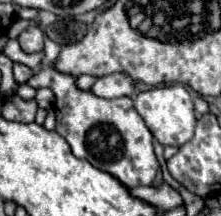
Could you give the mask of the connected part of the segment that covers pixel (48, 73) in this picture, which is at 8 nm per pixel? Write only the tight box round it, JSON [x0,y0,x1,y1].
[29,37,159,188]

